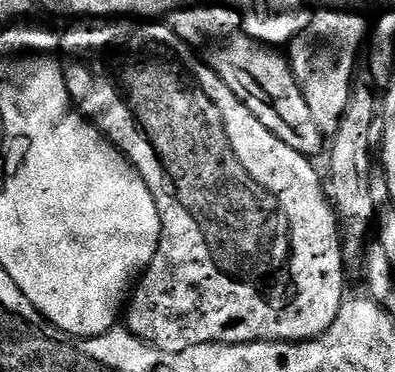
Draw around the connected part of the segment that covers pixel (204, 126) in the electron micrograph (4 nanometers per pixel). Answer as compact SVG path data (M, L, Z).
M98 19L93 23L74 23L60 37L60 53L64 58L66 86L75 109L95 125L102 134L130 160L134 170L144 179L152 199L156 199L156 211L160 215L160 243L152 263L146 268L132 290L128 308L124 313L124 325L147 345L160 351L179 353L197 345L247 345L253 341L313 341L332 323L340 311L346 293L348 266L342 259L342 231L338 215L328 200L323 174L314 170L315 162L300 151L292 151L288 143L281 141L212 71L210 66L190 46L183 43L165 23L149 19Z

